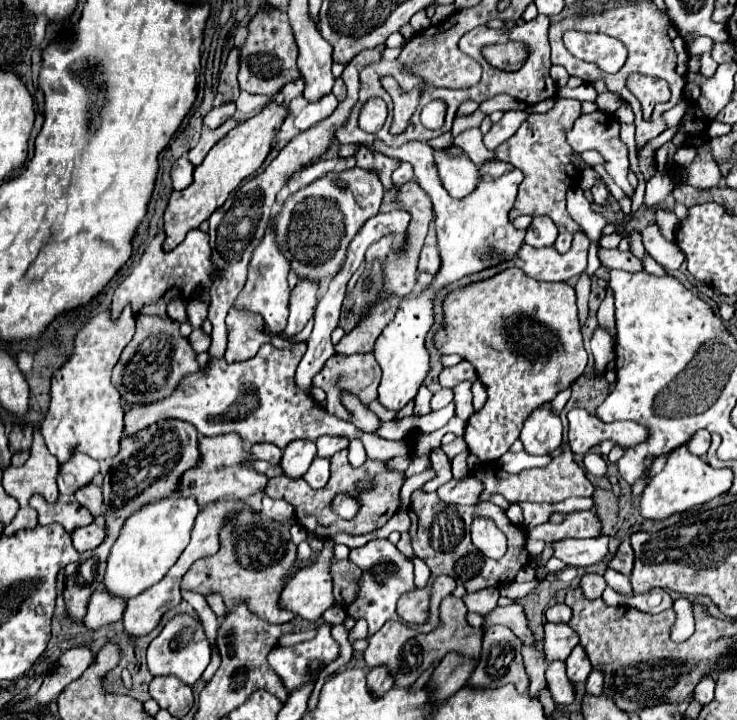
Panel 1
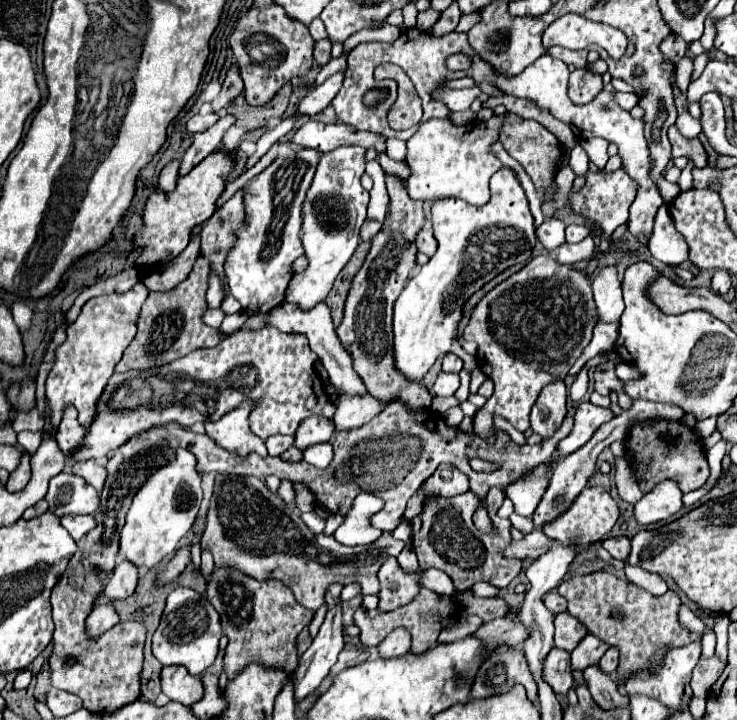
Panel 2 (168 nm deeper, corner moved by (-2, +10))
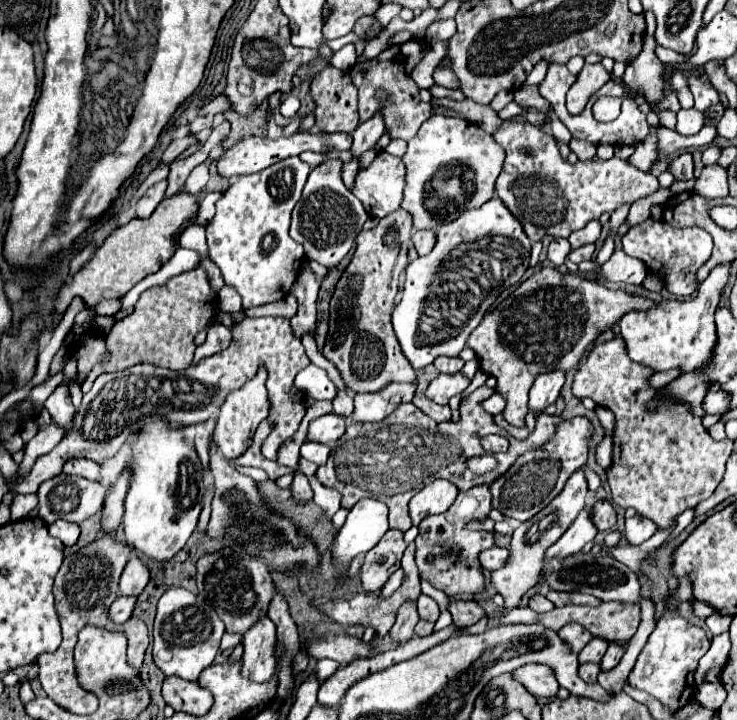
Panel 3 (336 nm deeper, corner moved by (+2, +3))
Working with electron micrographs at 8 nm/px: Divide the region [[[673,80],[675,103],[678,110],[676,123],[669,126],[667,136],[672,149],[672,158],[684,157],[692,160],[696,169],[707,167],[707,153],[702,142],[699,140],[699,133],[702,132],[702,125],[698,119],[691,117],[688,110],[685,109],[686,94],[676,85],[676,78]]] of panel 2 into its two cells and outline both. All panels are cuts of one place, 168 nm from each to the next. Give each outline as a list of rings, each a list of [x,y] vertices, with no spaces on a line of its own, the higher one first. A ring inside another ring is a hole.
[[[676,78],[673,80],[675,103],[678,110],[678,117],[676,118],[675,126],[682,137],[693,139],[702,132],[702,125],[698,119],[691,117],[688,110],[685,109],[686,94],[681,94],[681,91],[676,85]]]
[[[675,124],[669,126],[667,136],[672,149],[672,158],[682,156],[687,160],[690,159],[695,164],[696,169],[703,169],[703,167],[708,166],[707,153],[699,137],[693,139],[682,137]]]

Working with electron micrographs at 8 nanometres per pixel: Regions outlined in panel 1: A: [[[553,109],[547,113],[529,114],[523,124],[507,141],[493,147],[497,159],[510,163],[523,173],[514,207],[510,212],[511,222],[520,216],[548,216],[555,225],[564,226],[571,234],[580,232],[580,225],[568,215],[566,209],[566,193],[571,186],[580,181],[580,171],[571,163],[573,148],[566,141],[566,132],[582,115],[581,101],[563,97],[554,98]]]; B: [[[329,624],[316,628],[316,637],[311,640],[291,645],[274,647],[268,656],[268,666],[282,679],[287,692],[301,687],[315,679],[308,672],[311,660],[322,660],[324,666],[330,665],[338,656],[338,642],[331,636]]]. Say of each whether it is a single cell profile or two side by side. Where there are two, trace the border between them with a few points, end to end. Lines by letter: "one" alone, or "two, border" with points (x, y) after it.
A: one
B: one

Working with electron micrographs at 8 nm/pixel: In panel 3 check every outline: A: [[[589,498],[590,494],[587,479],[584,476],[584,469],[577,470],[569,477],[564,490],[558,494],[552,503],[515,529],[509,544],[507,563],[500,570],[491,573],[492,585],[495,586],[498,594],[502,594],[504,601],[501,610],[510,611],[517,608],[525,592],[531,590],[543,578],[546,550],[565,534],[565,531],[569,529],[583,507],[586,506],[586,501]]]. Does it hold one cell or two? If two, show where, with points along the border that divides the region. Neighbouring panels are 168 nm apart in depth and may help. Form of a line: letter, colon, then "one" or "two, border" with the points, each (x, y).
A: one

